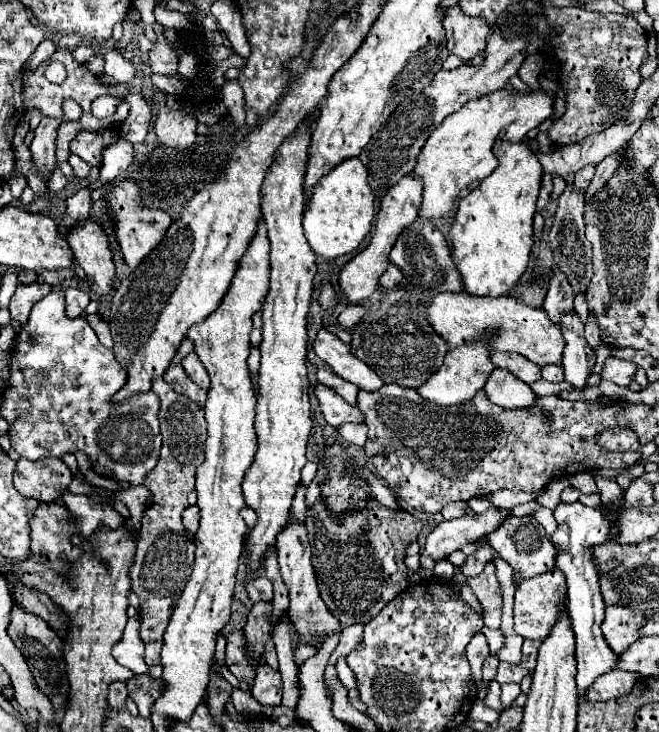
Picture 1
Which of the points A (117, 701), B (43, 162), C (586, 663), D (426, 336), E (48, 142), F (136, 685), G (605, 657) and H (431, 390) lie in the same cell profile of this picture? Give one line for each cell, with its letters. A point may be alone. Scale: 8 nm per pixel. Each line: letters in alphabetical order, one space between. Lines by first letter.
A
B E
C G
D
F
H

